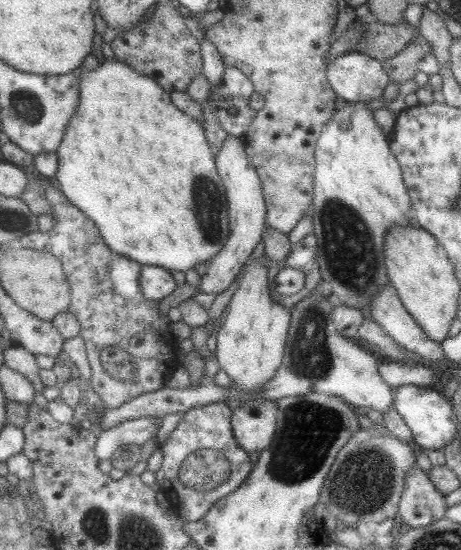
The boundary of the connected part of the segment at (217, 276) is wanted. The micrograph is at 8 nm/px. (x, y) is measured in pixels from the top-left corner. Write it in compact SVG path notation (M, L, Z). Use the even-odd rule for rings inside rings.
M228 134L213 159L226 195L229 232L224 247L206 264L206 274L200 277L197 292L217 295L232 283L234 277L252 253L252 249L260 243L261 233L266 224L266 206L258 174L254 167L250 165L246 153L244 153L240 136Z

